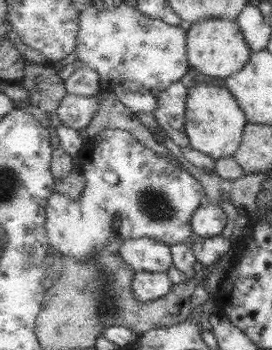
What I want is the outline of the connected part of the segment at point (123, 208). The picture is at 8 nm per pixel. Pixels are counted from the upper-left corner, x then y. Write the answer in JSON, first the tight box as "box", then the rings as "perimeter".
{"box":[46,128,207,261],"perimeter":[[[108,128],[93,138],[89,137],[81,152],[85,159],[77,161],[77,167],[82,170],[81,173],[88,183],[80,198],[71,199],[55,192],[48,200],[46,231],[57,253],[76,261],[88,261],[94,257],[93,252],[106,246],[116,234],[123,240],[148,237],[169,246],[191,244],[196,239],[192,229],[192,218],[207,199],[204,185],[196,176],[177,167],[159,152],[150,150],[129,131],[120,128]]]}

